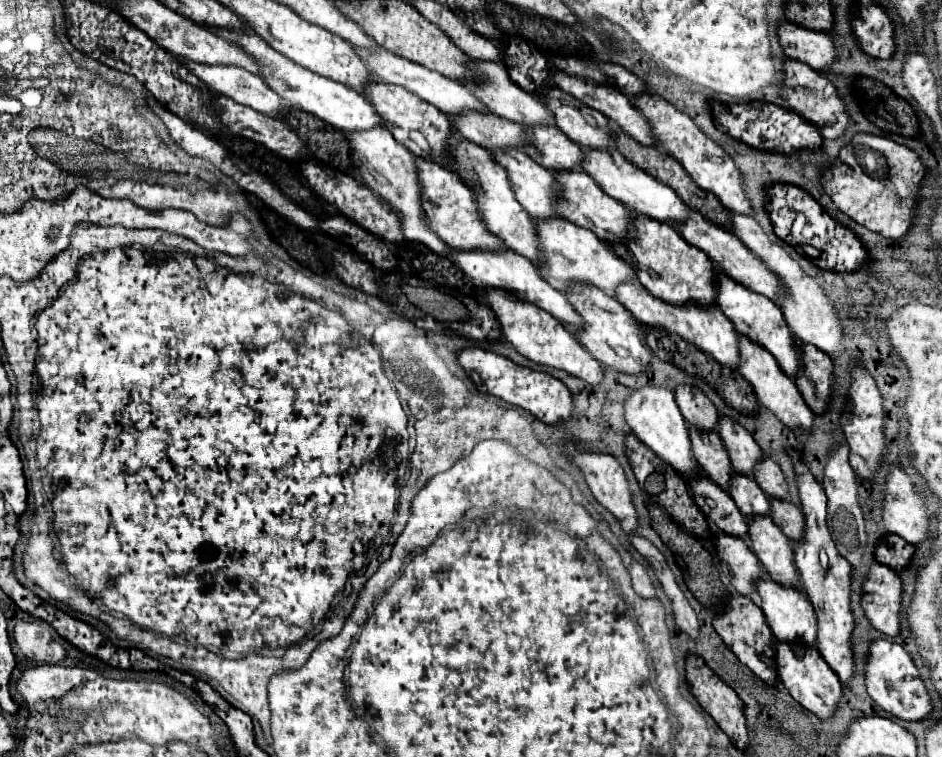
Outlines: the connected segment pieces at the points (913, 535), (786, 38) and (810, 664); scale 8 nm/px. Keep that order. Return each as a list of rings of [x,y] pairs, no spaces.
[[[892,464],[884,482],[884,498],[882,498],[882,520],[884,528],[892,534],[898,534],[910,544],[918,544],[926,540],[926,508],[922,498],[916,494],[910,478]]]
[[[782,20],[778,26],[778,40],[788,58],[804,62],[814,70],[822,70],[834,62],[836,50],[826,32],[808,30]]]
[[[776,642],[774,654],[778,678],[786,686],[790,696],[806,710],[814,712],[818,718],[830,718],[842,696],[842,684],[834,670],[818,654],[818,650],[814,646],[800,646],[800,642]]]

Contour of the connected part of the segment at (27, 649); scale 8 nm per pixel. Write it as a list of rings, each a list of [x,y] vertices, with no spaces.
[[[18,622],[14,626],[12,634],[14,634],[14,642],[18,644],[20,652],[34,662],[56,664],[56,662],[64,660],[64,656],[66,656],[66,650],[40,624]]]

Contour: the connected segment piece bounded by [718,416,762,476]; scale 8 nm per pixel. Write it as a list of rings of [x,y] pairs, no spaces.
[[[730,416],[718,418],[718,434],[728,450],[732,468],[740,474],[752,476],[752,468],[762,458],[762,450],[754,438]]]

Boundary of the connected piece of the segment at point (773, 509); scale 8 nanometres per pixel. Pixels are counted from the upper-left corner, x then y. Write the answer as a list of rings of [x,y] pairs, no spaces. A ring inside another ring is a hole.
[[[770,498],[770,516],[790,540],[800,540],[804,536],[804,516],[800,514],[798,506]]]

